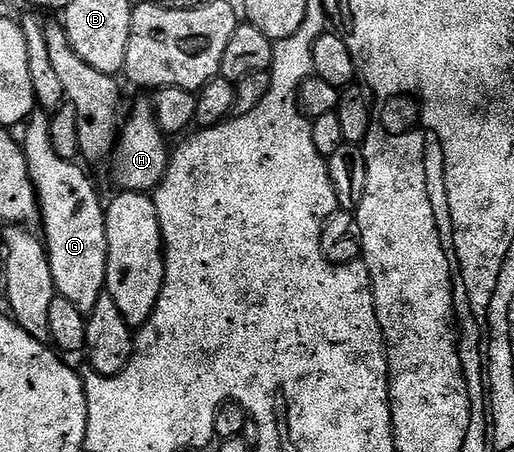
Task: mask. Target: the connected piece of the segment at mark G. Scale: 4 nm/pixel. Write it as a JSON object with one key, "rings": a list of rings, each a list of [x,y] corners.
{"rings":[[[42,110],[29,116],[25,123],[22,147],[27,169],[39,198],[45,247],[57,293],[73,302],[82,313],[92,312],[107,280],[106,258],[109,243],[106,240],[105,205],[85,170],[75,161],[60,158],[51,140],[51,117]]]}

